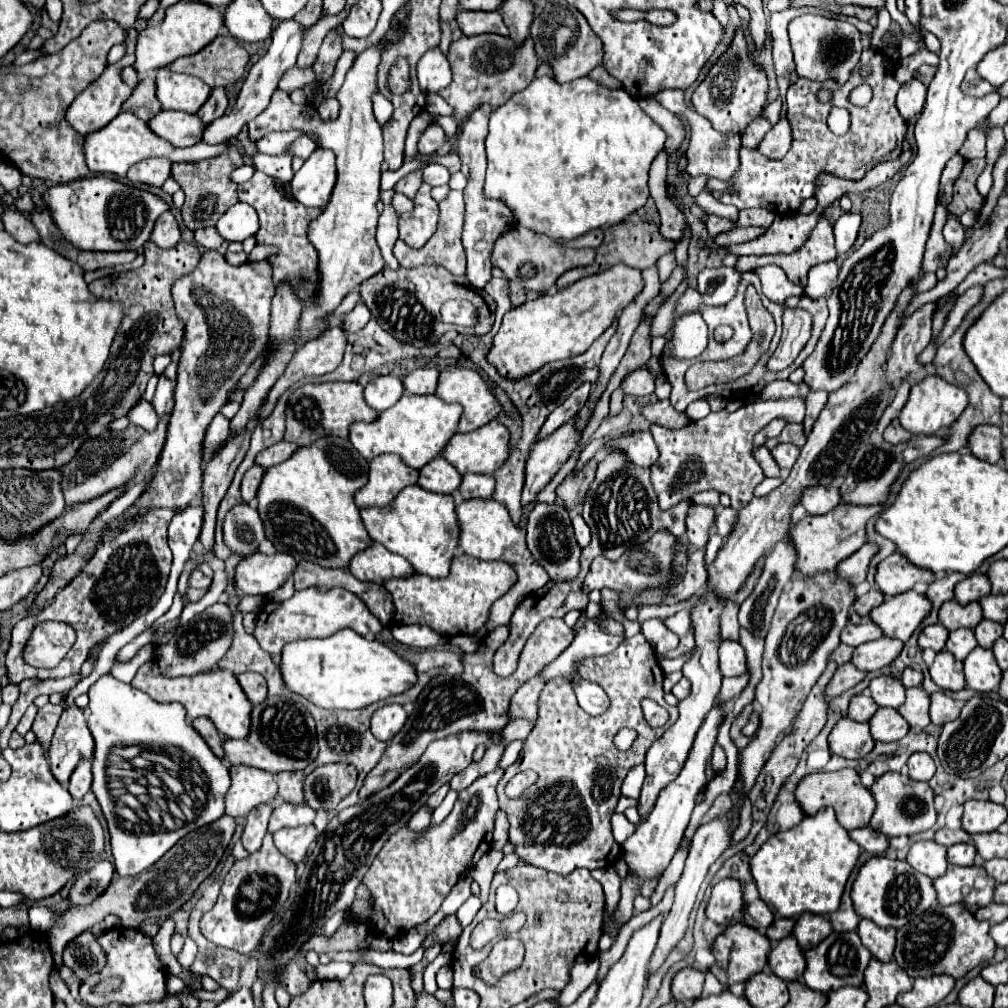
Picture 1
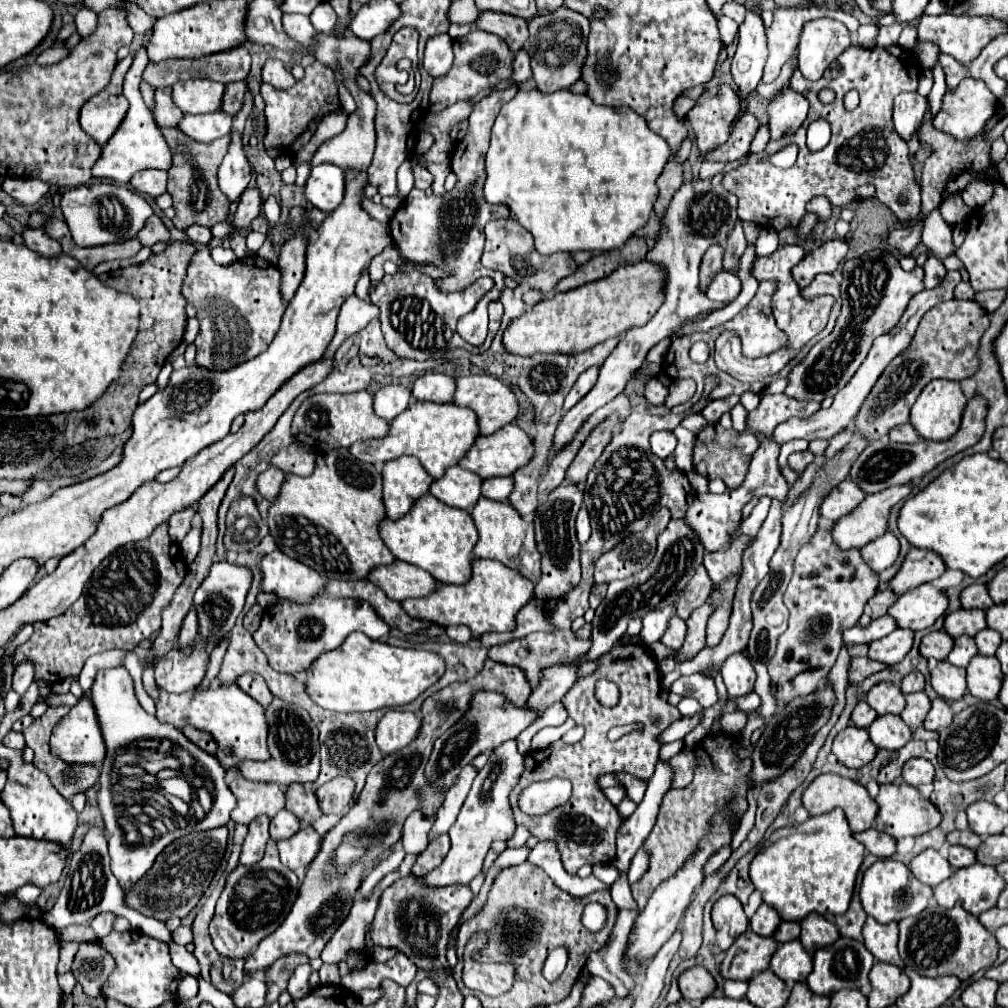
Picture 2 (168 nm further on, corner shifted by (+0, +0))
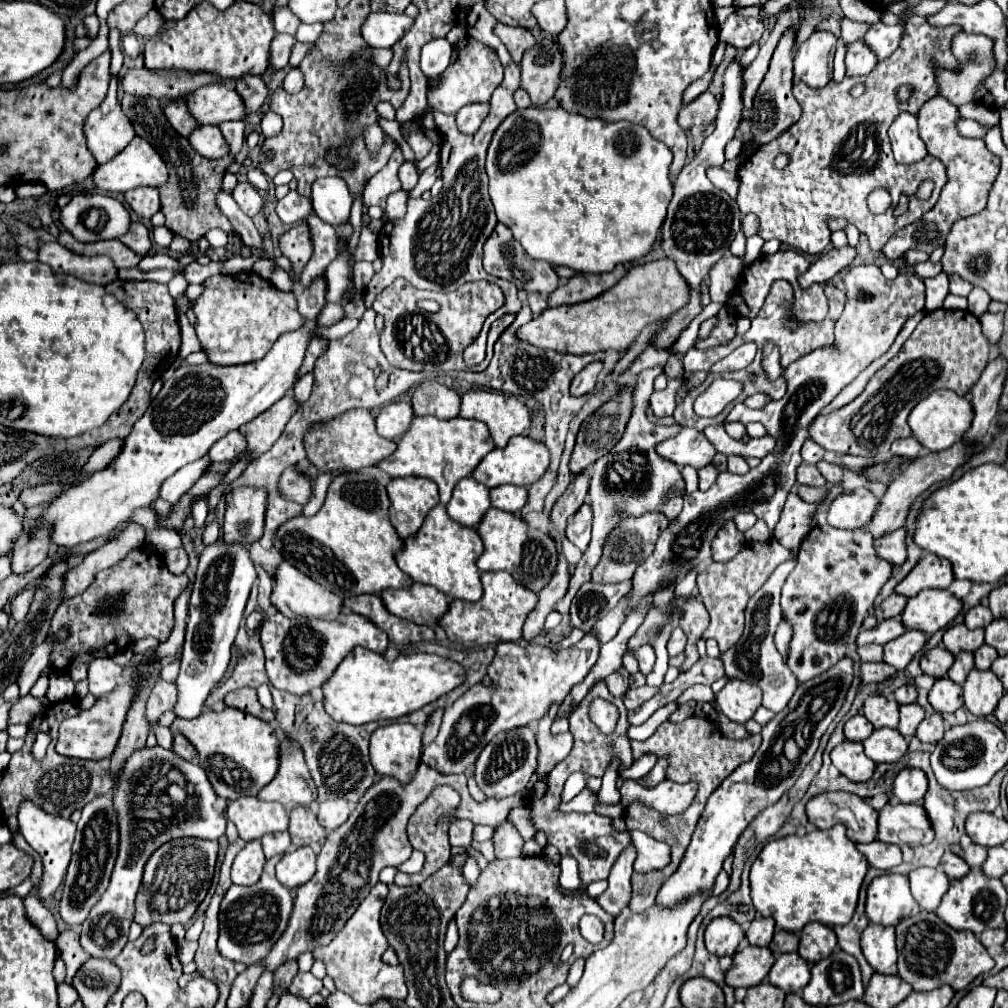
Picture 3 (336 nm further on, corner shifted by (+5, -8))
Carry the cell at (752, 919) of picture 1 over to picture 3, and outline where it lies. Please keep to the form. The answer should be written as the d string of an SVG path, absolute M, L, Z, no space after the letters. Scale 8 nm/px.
M757 916L747 930L747 940L753 946L769 946L773 932L775 932L775 922L771 918Z

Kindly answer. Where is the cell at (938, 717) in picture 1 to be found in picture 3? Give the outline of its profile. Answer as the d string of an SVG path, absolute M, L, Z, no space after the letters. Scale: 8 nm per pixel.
M941 714L925 716L925 720L917 728L917 738L925 744L939 742L943 738L943 734L945 734L945 720L941 718Z

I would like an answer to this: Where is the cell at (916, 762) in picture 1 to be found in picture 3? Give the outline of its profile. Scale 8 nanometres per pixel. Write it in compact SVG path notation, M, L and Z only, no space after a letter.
M917 768L901 770L893 782L895 798L905 804L921 802L925 792L927 792L927 776L923 770L917 770Z

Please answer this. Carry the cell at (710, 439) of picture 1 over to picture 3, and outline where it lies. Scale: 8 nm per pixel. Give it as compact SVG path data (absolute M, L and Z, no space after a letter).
M945 308L927 312L899 354L871 378L863 394L827 416L819 414L811 422L809 434L829 452L863 458L887 454L895 440L911 436L907 416L913 406L939 388L965 396L987 366L989 352L991 344L983 336L981 324L971 312Z

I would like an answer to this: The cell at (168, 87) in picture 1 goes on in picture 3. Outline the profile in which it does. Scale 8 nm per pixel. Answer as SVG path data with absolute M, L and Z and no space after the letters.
M209 84L195 90L187 98L191 114L199 124L221 124L227 120L243 120L249 112L243 98L227 84Z

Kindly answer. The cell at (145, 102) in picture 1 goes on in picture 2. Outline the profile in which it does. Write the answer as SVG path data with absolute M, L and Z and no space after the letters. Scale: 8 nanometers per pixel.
M156 88L154 94L154 106L152 106L152 114L156 118L156 122L160 126L176 126L178 120L184 116L172 102L170 96L170 88Z

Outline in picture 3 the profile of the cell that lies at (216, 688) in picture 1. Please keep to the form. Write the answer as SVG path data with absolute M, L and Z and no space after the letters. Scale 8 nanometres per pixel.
M225 708L221 712L203 710L193 720L175 720L171 730L183 732L201 756L201 766L215 788L215 794L225 800L237 800L239 796L257 796L279 770L279 740L275 730L237 708Z

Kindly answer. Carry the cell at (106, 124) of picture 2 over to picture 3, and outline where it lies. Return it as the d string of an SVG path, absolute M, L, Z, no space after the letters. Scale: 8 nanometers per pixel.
M111 78L109 98L105 98L85 122L89 150L97 164L105 164L131 142L131 136L135 136L135 130L131 128L131 122L123 114L117 100L117 78Z

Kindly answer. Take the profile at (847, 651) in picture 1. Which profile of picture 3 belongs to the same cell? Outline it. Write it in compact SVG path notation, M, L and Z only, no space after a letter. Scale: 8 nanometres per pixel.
M879 644L859 646L859 656L863 662L879 662L879 660L883 660L883 646L879 646Z

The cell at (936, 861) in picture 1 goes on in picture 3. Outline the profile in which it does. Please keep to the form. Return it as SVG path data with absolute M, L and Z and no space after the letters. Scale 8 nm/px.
M917 868L909 874L911 892L921 910L933 912L937 910L943 894L949 888L949 878L941 868Z

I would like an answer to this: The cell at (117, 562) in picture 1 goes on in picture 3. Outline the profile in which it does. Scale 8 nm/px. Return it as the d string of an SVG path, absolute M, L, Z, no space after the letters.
M147 550L131 552L119 564L99 572L83 594L73 596L71 600L65 600L67 604L59 606L51 622L51 632L69 628L71 636L55 646L49 668L63 670L73 678L73 682L79 682L87 678L87 666L93 654L101 648L109 646L109 656L113 656L139 638L153 636L159 642L165 642L175 626L173 602L187 584L187 576L171 574L161 556L155 556L153 552L149 554Z

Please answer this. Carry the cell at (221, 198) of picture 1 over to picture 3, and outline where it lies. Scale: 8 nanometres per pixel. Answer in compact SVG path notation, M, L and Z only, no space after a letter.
M125 94L121 100L123 112L125 116L131 120L135 132L139 136L143 136L145 140L151 140L149 144L153 144L153 148L163 156L167 168L169 168L169 180L167 184L163 184L159 188L161 192L161 212L165 214L165 226L173 232L179 234L187 240L199 240L207 230L211 228L221 228L227 234L235 232L235 228L231 228L231 222L219 212L217 200L215 196L221 190L221 182L223 182L223 174L227 170L227 166L233 162L231 156L219 158L219 160L207 160L203 156L199 156L187 138L179 136L169 120L163 114L161 102L151 98L151 96L129 96Z

